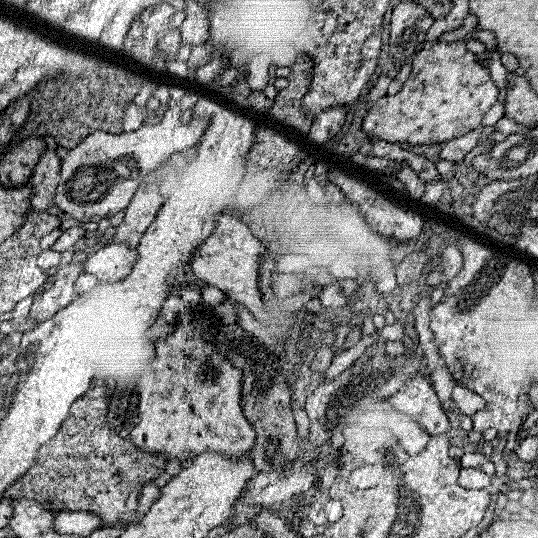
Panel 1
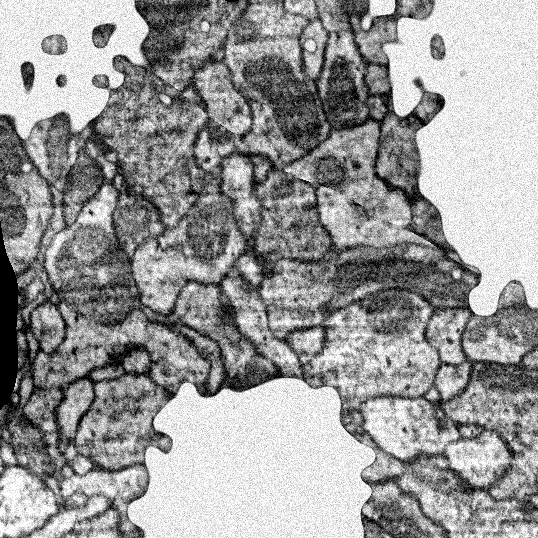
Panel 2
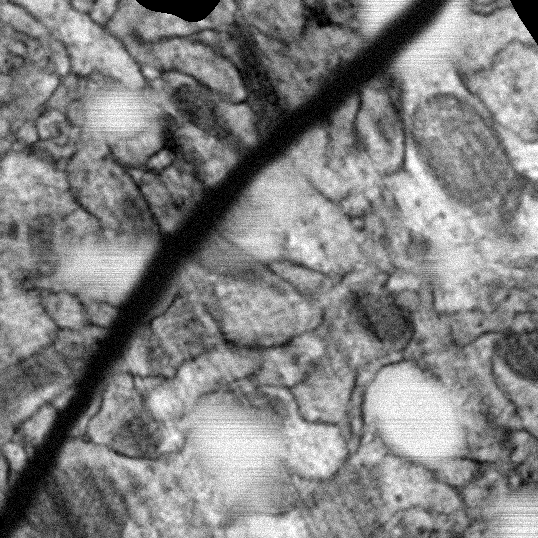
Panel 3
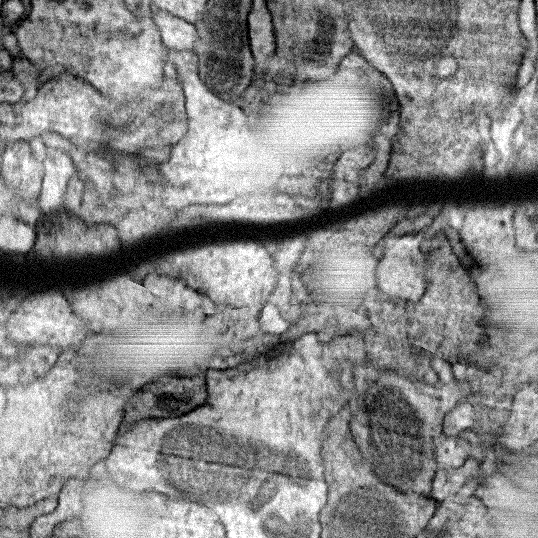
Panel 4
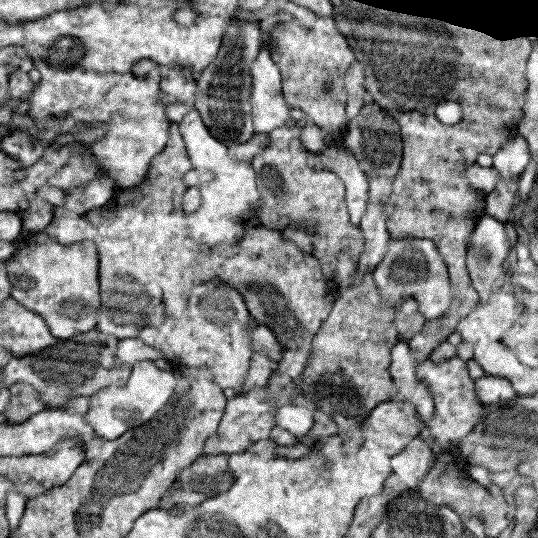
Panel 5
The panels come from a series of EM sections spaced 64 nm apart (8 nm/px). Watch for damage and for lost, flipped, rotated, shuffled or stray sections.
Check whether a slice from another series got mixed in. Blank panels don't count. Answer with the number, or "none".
1

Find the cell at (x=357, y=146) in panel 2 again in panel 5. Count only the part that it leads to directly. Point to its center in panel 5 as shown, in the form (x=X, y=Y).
(x=224, y=214)

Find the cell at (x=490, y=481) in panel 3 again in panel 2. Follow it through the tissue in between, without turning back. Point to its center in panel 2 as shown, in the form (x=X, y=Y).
(x=41, y=410)

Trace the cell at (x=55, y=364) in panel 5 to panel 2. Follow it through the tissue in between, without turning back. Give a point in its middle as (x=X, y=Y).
(x=529, y=408)

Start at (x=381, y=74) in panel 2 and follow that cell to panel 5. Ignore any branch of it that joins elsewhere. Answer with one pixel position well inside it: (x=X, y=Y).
(x=171, y=83)

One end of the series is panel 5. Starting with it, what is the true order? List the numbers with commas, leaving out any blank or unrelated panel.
5, 4, 3, 2

